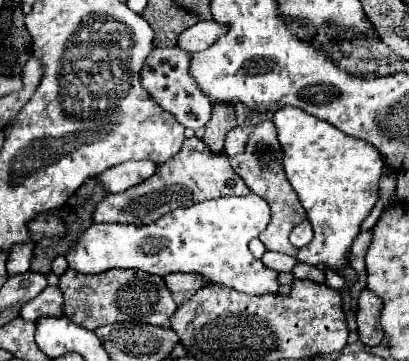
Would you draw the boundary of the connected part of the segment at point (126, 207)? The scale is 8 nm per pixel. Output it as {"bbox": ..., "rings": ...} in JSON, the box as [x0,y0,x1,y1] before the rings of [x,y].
{"bbox":[93,137,247,225],"rings":[[[199,137],[185,139],[183,149],[167,163],[159,165],[155,175],[123,193],[109,195],[99,203],[95,209],[93,221],[95,223],[133,223],[133,225],[145,225],[151,223],[165,213],[177,209],[177,207],[189,207],[193,203],[215,199],[215,197],[227,197],[227,195],[247,195],[247,185],[235,171],[231,171],[231,163],[227,163],[227,155],[211,155],[205,147],[205,143]]]}

